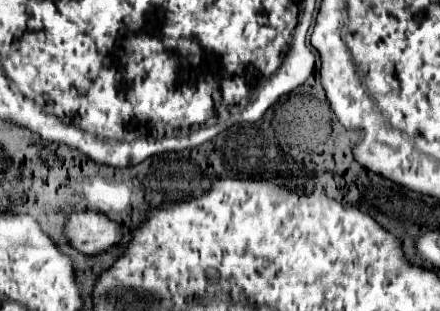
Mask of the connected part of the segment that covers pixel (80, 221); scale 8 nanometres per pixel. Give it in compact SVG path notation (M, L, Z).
M99 211L73 213L65 225L65 235L77 251L87 255L103 253L123 239L121 225Z

